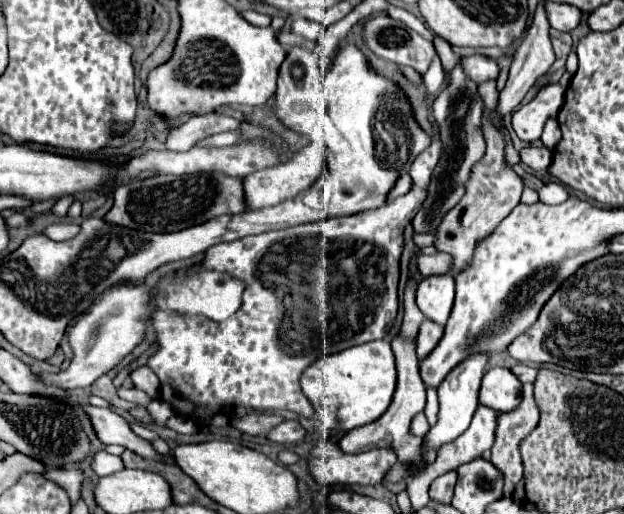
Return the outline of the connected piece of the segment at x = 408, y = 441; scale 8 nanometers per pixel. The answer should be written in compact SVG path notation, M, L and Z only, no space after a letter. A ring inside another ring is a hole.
M396 336L392 340L392 350L396 356L396 370L398 370L398 384L392 400L392 408L376 420L376 424L368 424L368 428L356 428L356 432L348 432L339 441L339 447L346 454L360 454L372 448L394 448L398 454L398 460L416 460L416 452L420 450L420 438L410 436L410 422L412 418L424 410L426 406L426 386L420 378L418 370L418 358L416 358L416 344L410 340L404 340L402 336Z

